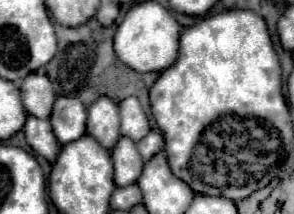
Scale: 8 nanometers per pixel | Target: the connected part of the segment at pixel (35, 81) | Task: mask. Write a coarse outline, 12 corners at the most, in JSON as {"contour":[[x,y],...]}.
{"contour":[[28,74],[20,86],[28,114],[48,118],[56,92],[46,76]]}

